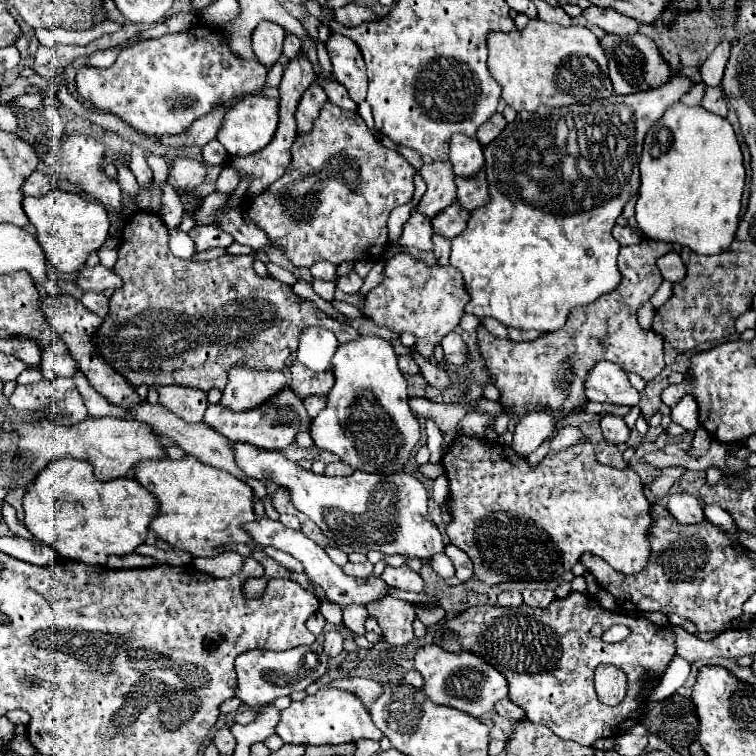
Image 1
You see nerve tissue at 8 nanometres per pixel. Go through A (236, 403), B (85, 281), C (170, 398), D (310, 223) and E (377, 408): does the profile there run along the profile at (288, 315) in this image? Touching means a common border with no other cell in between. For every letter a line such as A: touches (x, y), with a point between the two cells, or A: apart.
A: touches (249, 366)
B: touches (119, 276)
C: touches (183, 386)
D: apart
E: touches (350, 340)

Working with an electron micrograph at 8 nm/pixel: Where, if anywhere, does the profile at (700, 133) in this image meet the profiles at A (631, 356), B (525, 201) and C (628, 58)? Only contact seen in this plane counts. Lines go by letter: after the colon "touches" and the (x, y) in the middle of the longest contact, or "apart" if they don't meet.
A: touches (658, 240)
B: touches (643, 143)
C: apart

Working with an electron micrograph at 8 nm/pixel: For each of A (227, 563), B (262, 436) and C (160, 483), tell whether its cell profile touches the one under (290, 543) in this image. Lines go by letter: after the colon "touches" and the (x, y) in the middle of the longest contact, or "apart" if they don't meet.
A: apart
B: apart
C: touches (245, 531)

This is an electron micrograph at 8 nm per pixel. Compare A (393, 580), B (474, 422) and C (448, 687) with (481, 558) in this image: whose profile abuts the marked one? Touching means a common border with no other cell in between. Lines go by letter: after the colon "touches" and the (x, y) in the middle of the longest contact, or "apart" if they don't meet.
A: apart
B: touches (470, 435)
C: apart

